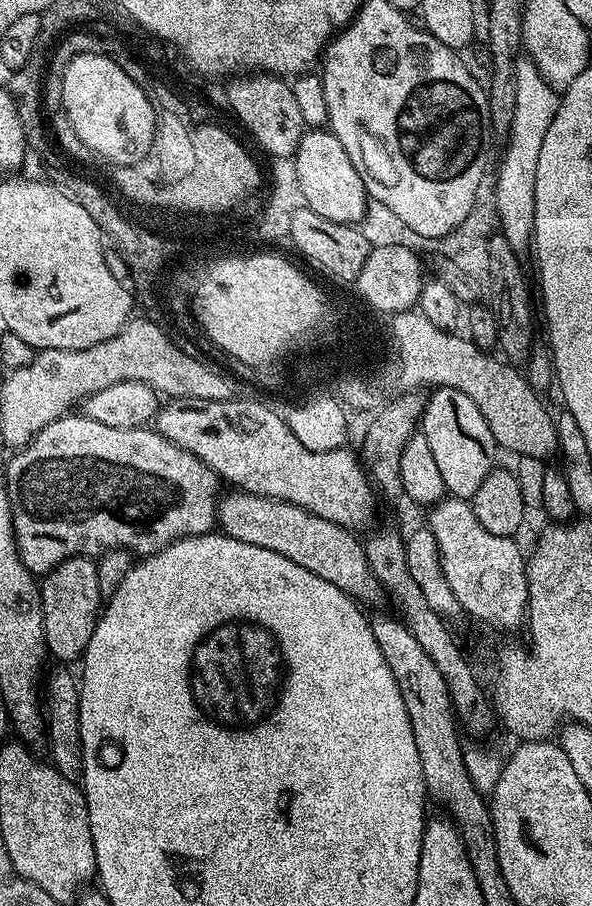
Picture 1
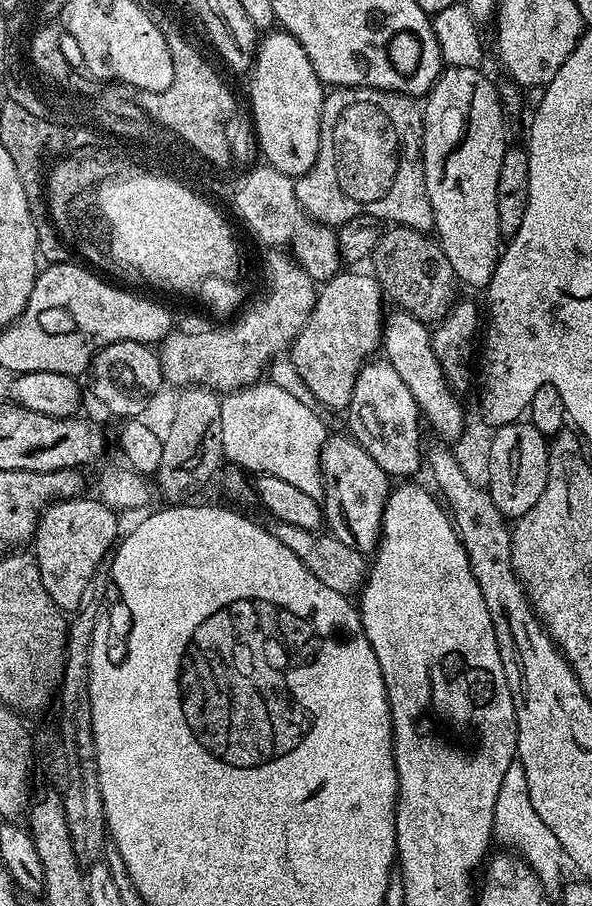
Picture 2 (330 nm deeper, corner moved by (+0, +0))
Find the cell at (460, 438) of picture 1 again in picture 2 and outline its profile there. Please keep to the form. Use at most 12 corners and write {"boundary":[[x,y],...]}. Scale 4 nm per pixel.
{"boundary":[[387,313],[383,355],[441,441],[466,409],[432,349],[429,325]]}

